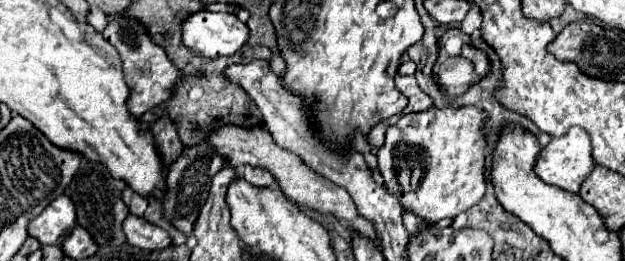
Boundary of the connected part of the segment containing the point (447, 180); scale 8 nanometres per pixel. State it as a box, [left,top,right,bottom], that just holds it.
[378,107,486,225]

